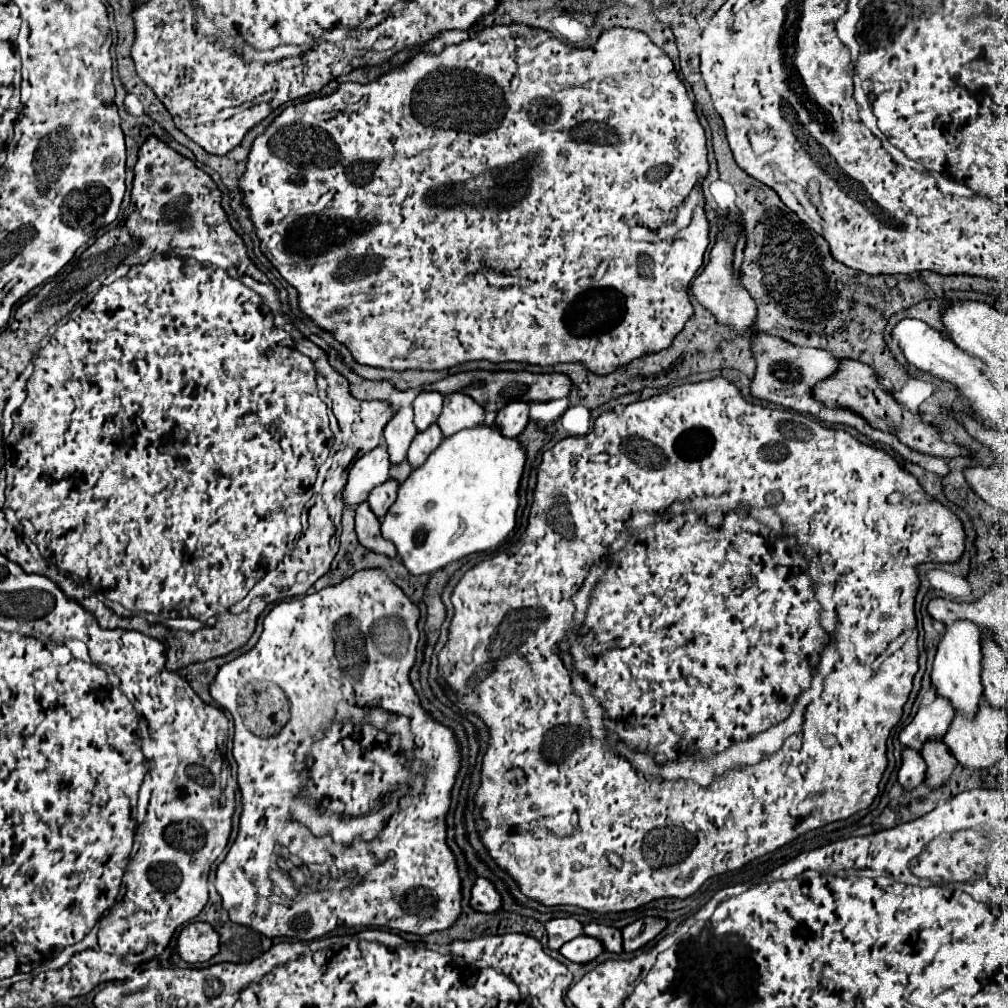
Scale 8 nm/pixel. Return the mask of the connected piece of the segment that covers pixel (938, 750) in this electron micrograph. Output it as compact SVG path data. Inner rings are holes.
M928 741L928 745L924 745L924 749L922 749L922 757L928 765L926 781L932 787L938 787L944 781L948 781L952 769L958 763L944 741Z

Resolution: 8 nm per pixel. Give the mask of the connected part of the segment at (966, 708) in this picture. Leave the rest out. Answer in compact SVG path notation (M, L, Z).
M954 621L944 627L944 635L940 637L934 669L932 669L932 685L936 693L946 697L956 711L972 715L978 709L982 699L982 683L980 683L980 629L972 625L972 621Z

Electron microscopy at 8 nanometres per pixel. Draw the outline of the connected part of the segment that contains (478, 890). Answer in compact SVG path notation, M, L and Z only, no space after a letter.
M478 877L474 887L472 887L472 903L470 905L476 911L492 913L492 911L498 911L502 907L502 897L490 879Z

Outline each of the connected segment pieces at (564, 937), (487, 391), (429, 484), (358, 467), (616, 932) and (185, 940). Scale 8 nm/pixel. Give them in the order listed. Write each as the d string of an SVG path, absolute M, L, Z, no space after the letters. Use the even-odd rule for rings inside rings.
M556 917L546 923L546 933L550 949L560 949L566 941L582 933L582 923L576 921L574 917Z
M468 371L468 373L456 373L450 375L438 383L426 385L424 389L440 391L442 395L452 391L462 391L470 395L478 405L484 407L484 411L500 411L506 403L514 399L522 401L552 401L560 397L568 397L572 391L570 377L564 377L564 373L530 373L530 371Z
M496 423L444 437L428 461L400 483L396 505L380 519L382 535L396 545L412 575L434 573L470 553L494 549L516 527L524 465L526 449L516 437L504 437Z
M380 443L376 449L356 459L350 467L348 485L344 489L344 501L350 505L360 505L362 501L366 501L368 491L388 479L388 469L388 451L384 449L384 443Z
M588 923L588 925L584 925L584 933L600 939L604 949L608 949L612 953L622 953L622 933L620 933L620 929L600 925L600 923Z
M192 921L180 931L176 939L176 951L182 957L182 961L196 965L212 959L218 951L218 943L220 937L208 923Z

